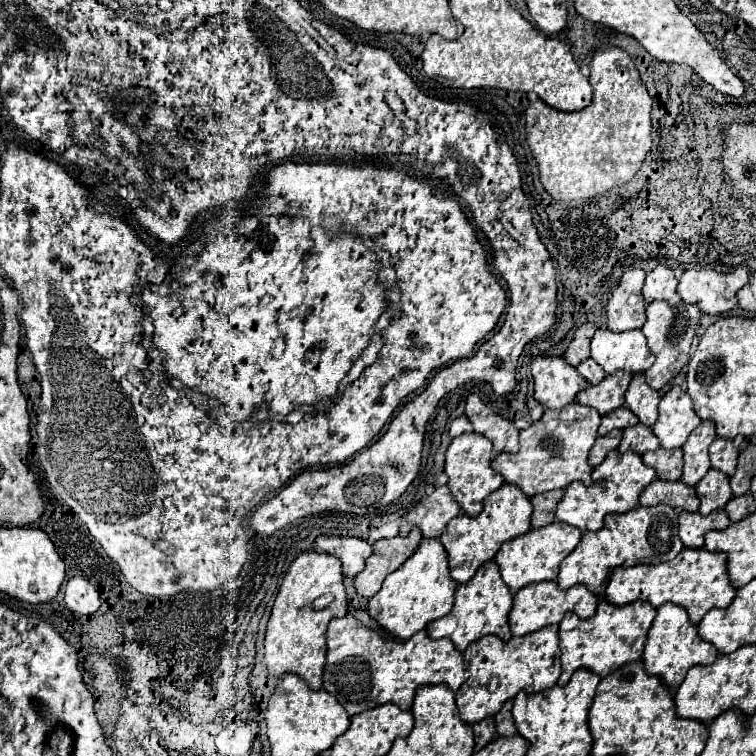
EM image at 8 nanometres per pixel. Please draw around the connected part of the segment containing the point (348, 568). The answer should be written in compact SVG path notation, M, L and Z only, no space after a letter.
M318 536L314 542L316 552L326 552L342 560L342 574L354 578L364 570L366 558L372 554L372 548L366 540L360 538L340 538L340 536Z

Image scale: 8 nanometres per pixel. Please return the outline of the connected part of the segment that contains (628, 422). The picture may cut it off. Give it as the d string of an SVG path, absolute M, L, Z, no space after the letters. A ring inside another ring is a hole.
M622 406L622 408L618 408L618 410L614 410L614 412L606 414L606 416L602 416L602 424L600 424L598 434L604 436L604 434L608 434L614 428L624 430L624 428L630 428L630 426L636 426L636 424L638 424L636 414L632 414L626 406Z

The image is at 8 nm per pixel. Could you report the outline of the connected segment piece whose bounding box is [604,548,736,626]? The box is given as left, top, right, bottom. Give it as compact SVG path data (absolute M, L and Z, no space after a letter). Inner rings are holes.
M684 548L674 560L656 566L636 564L632 568L616 568L604 592L606 600L614 606L624 606L642 600L658 608L666 602L672 602L688 612L688 618L694 626L700 624L700 620L706 616L708 610L728 608L734 600L734 594L736 590L732 588L726 572L726 554L708 552L704 548L700 550Z

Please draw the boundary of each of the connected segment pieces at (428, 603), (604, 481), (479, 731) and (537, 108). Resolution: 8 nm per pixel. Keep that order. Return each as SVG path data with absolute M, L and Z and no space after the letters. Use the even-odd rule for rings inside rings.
M424 538L412 558L392 572L378 594L374 594L366 606L368 614L394 638L408 640L412 634L424 630L432 620L446 616L454 604L456 584L450 578L448 558L438 540Z
M614 450L612 454L606 454L604 462L592 470L590 486L584 486L582 482L572 482L566 488L564 498L560 500L560 504L556 508L556 520L576 526L582 532L590 532L590 530L596 532L604 526L606 514L610 514L610 512L624 514L624 512L630 512L632 508L636 508L640 492L654 478L656 478L656 474L652 474L652 470L648 470L648 466L642 464L642 458L638 454L622 454L622 452Z
M484 718L482 722L476 722L472 728L474 728L474 740L476 740L474 752L482 750L482 748L484 748L488 742L492 742L494 736L496 736L496 730L494 730L494 718Z
M620 48L598 50L590 62L589 82L594 88L594 98L592 104L580 112L558 112L548 104L544 104L542 100L534 100L526 108L526 134L528 134L526 142L538 164L540 182L544 190L554 200L560 202L590 200L598 194L608 192L610 188L630 182L652 148L652 138L650 138L652 98L648 96L648 90L644 88L638 70L632 64L632 58Z

